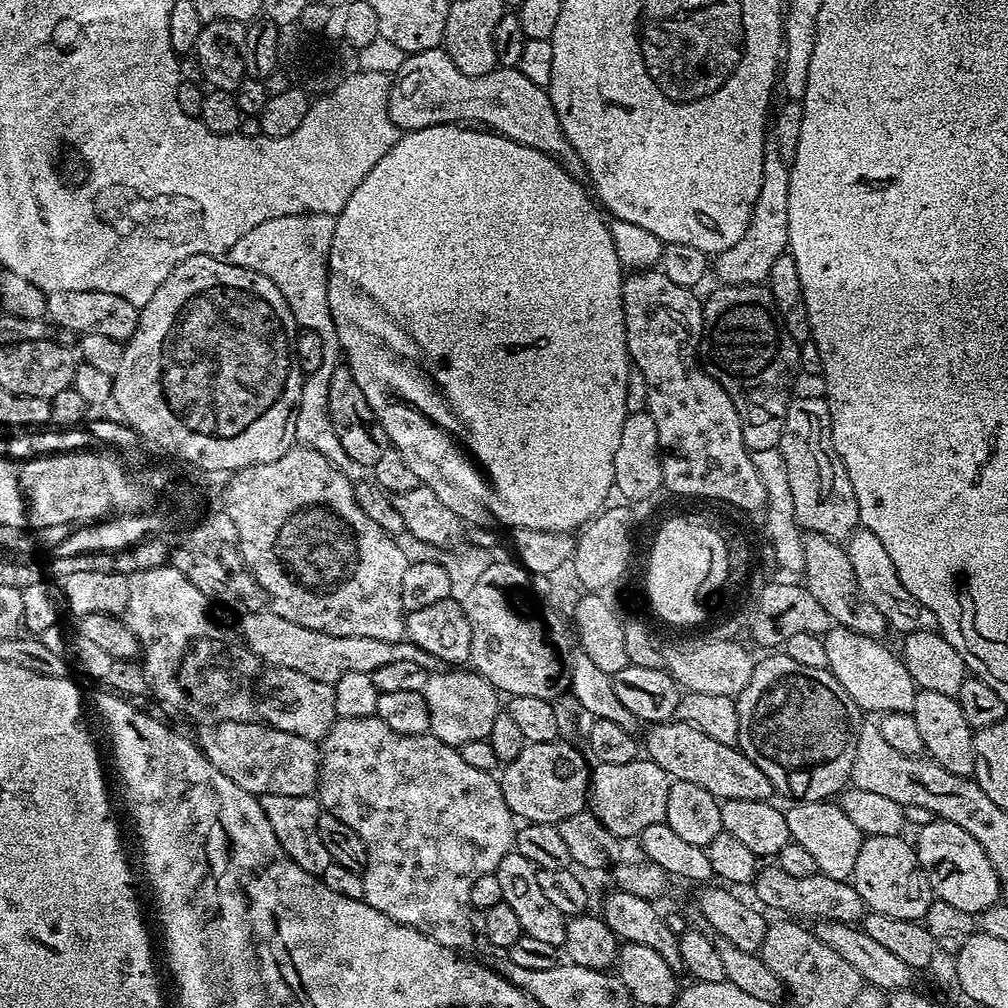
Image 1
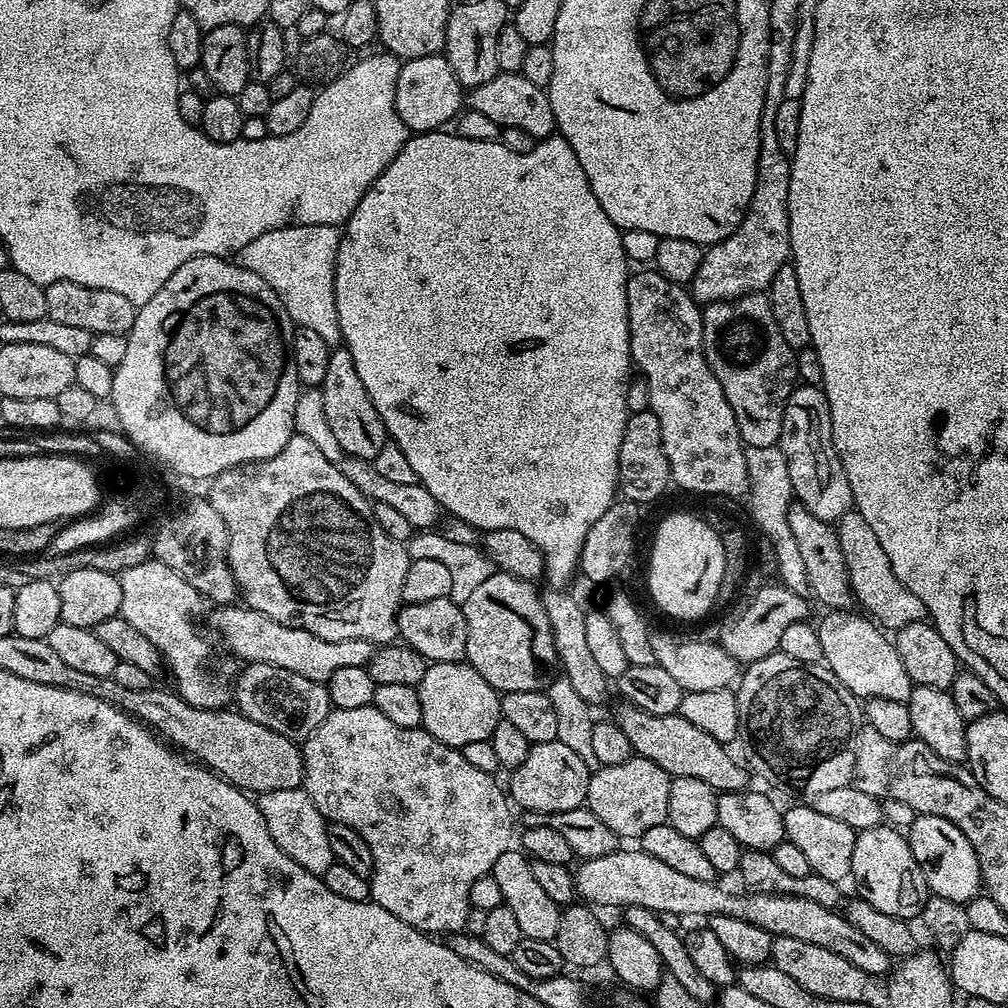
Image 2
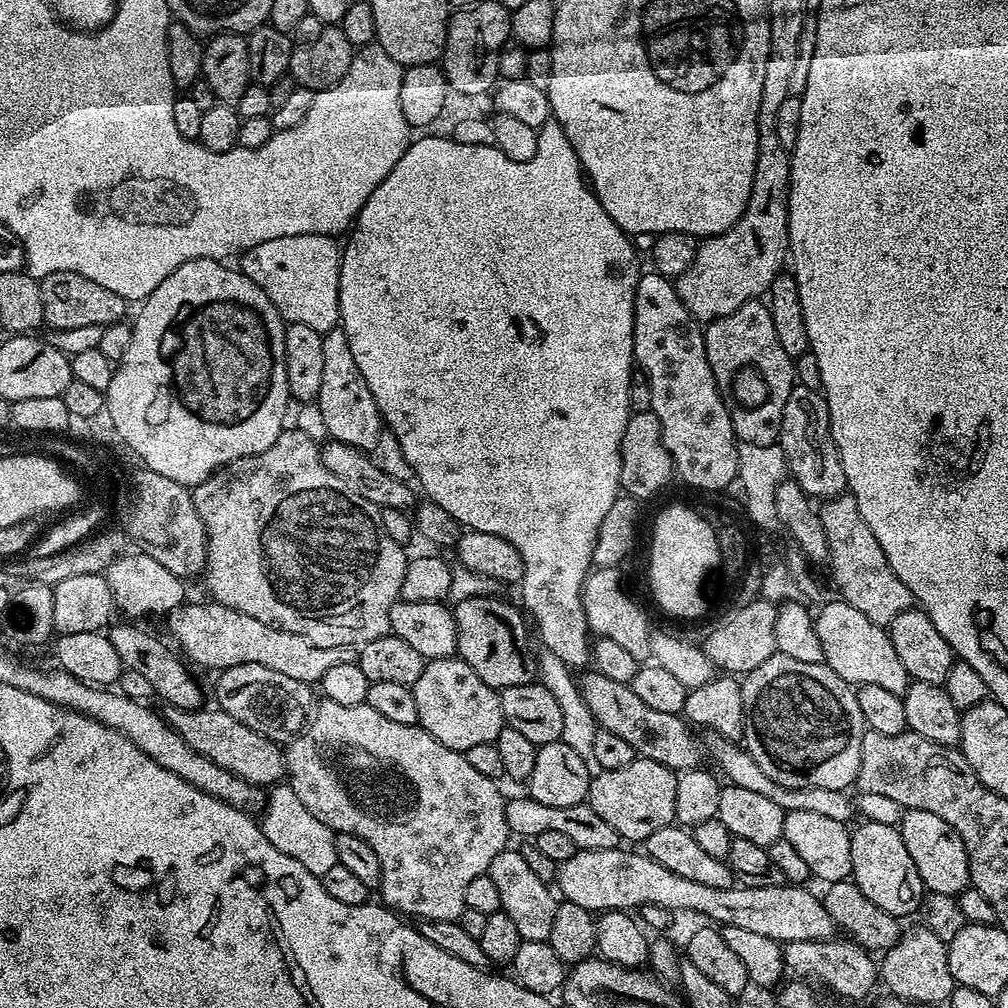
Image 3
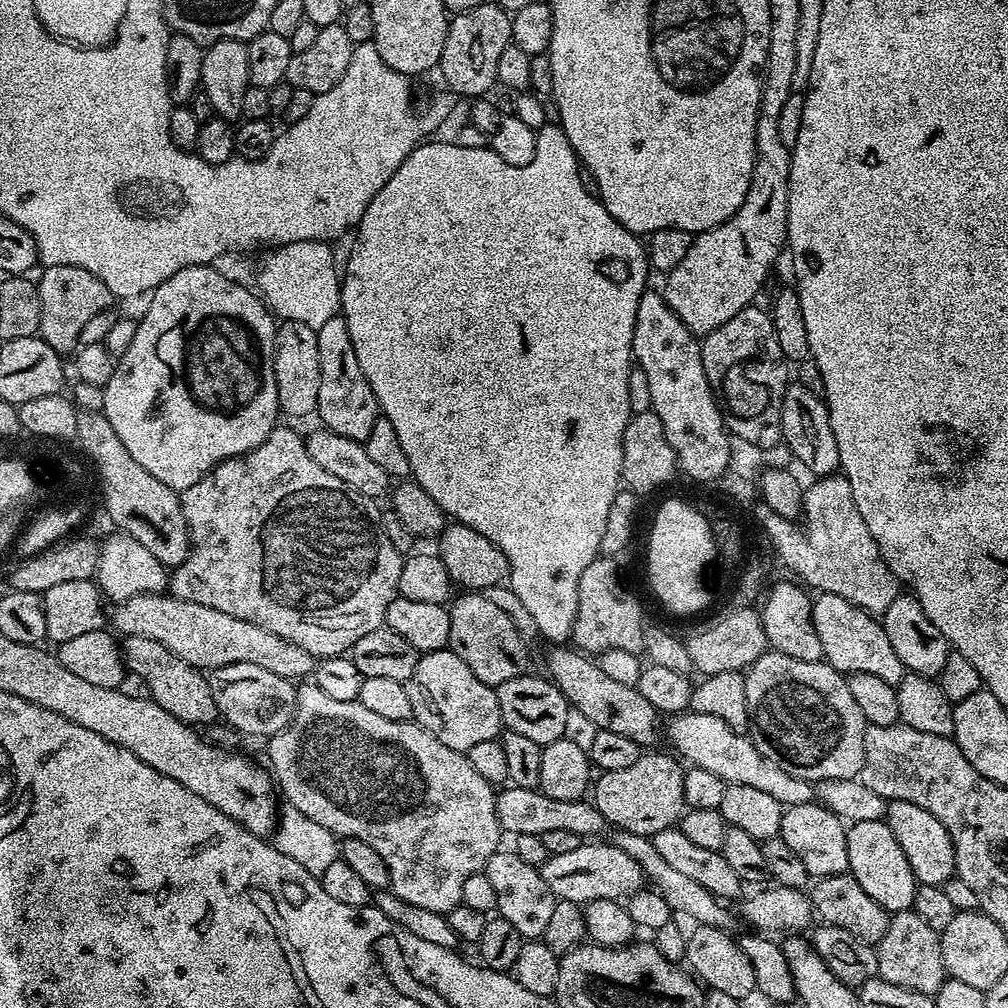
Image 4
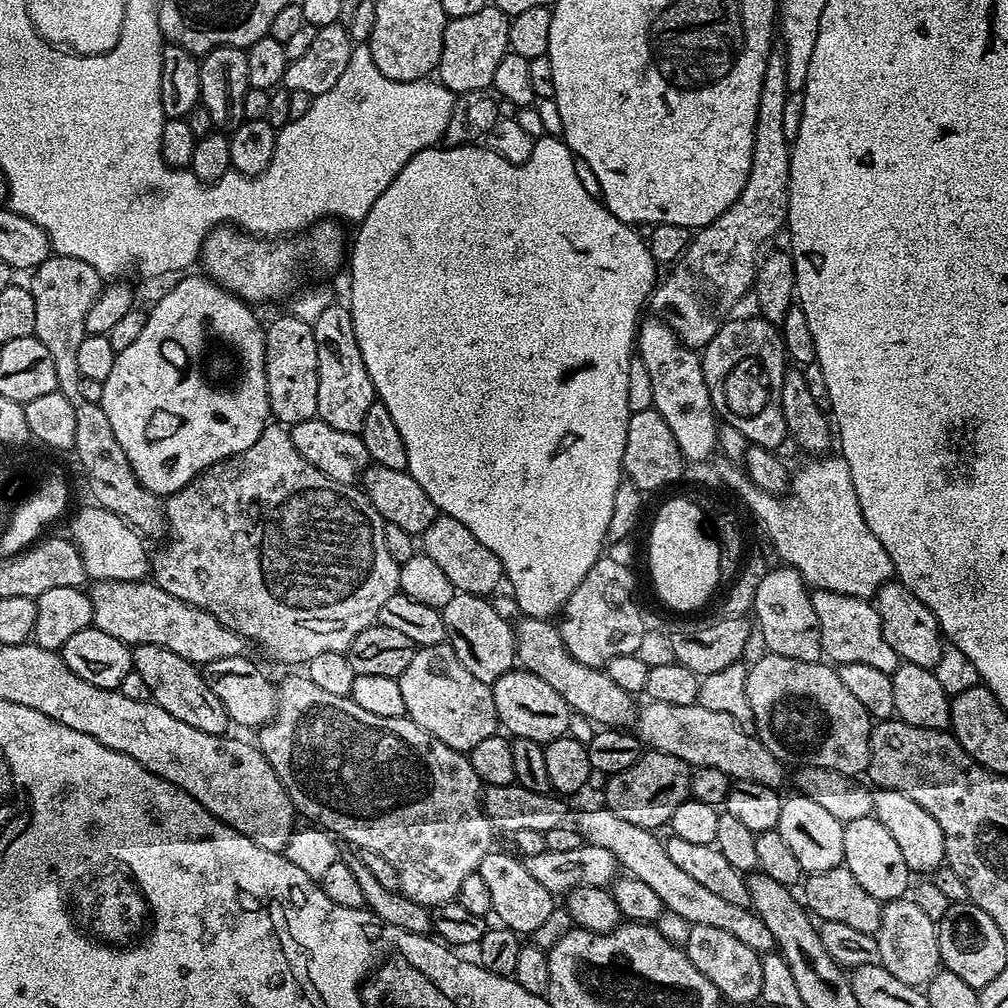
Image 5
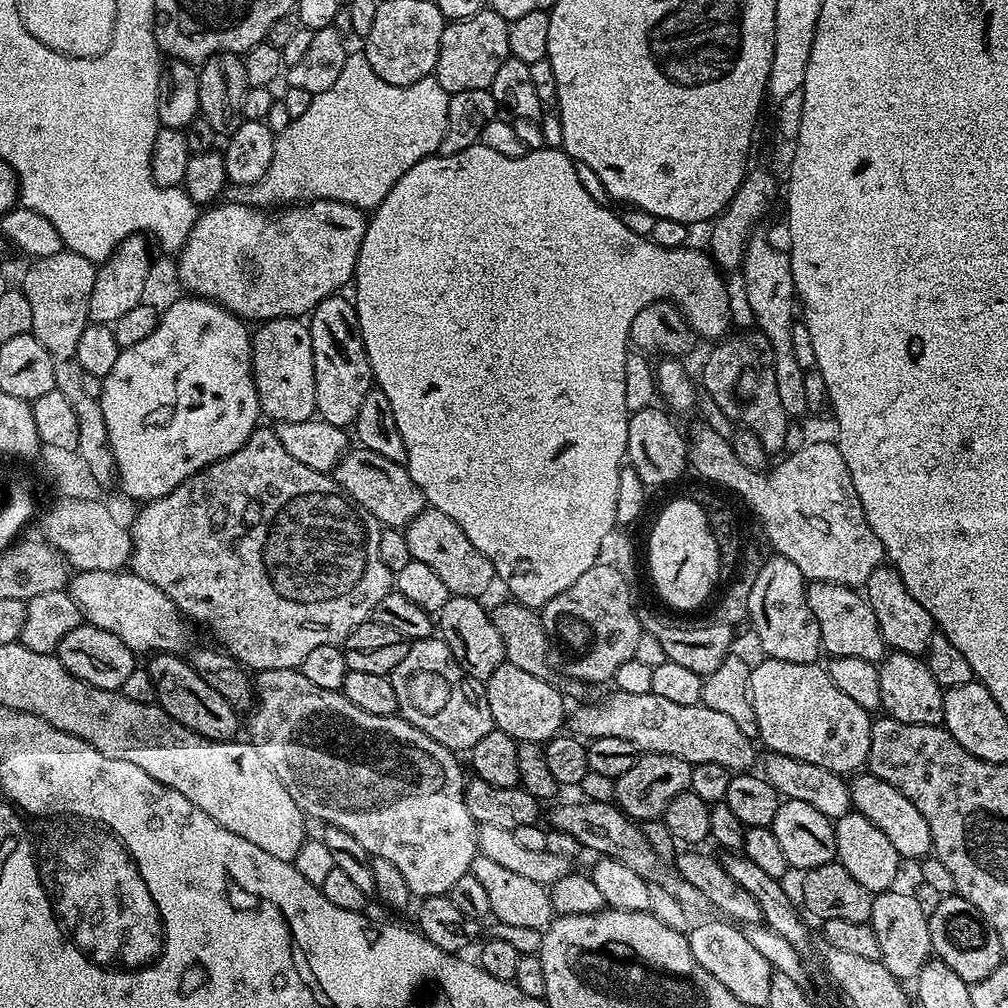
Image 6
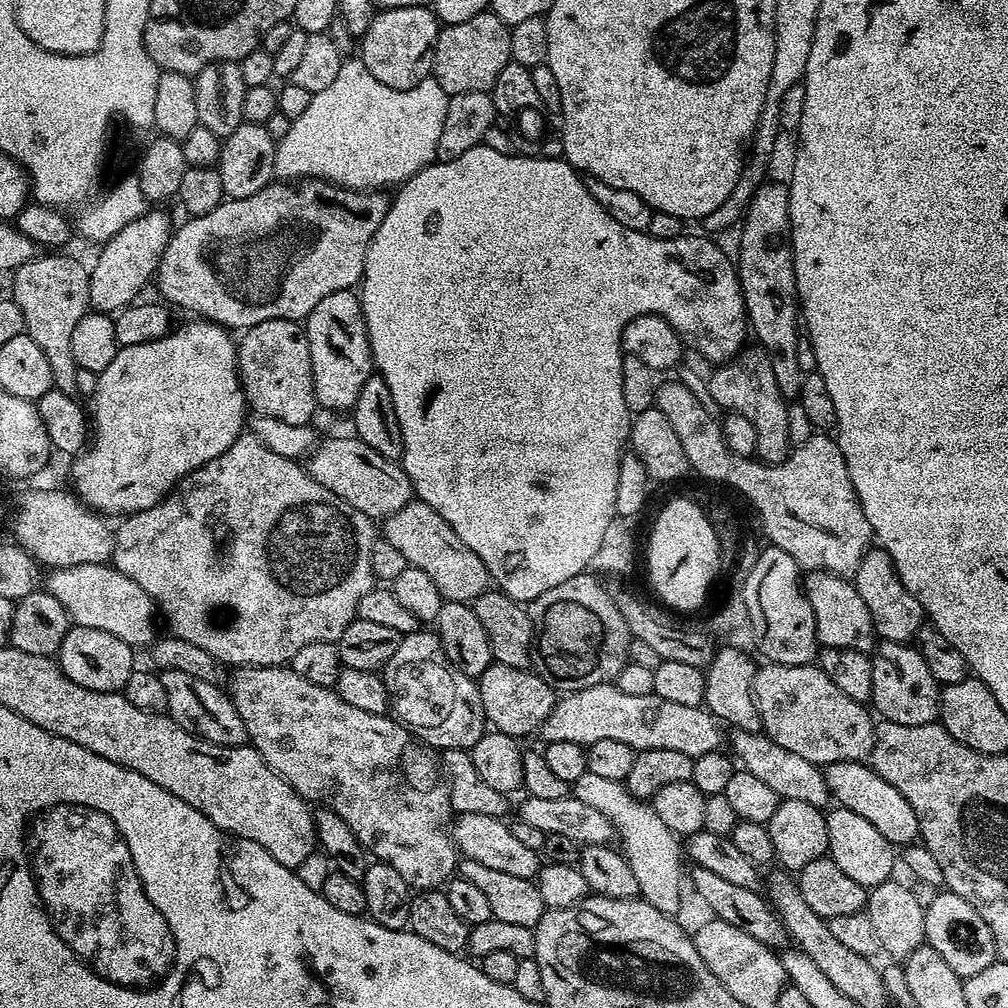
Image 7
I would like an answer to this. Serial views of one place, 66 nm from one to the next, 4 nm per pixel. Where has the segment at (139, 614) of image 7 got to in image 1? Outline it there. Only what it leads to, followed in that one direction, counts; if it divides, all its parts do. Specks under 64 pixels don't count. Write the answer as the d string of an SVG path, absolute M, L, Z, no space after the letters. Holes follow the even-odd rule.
M271 610L249 612L241 620L244 621L238 624L238 631L244 637L244 643L265 665L298 670L298 674L306 674L306 678L314 678L314 682L333 685L342 678L342 674L350 674L353 670L371 673L378 670L378 666L386 666L390 662L414 662L430 674L438 668L434 654L426 654L426 650L408 643L407 639L382 642L382 638L331 636L318 630L306 630L306 626L298 626L298 622L286 622L286 618Z

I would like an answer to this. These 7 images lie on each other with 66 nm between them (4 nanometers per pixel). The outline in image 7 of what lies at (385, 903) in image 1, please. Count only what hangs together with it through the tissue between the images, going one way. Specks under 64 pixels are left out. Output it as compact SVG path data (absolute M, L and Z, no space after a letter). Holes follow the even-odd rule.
M291 667L238 668L231 673L231 676L227 681L226 688L232 697L238 714L242 718L242 722L248 727L248 740L251 747L260 753L260 757L279 776L284 777L284 781L303 800L312 806L334 810L334 814L338 814L338 818L342 818L342 822L346 822L346 826L350 826L350 830L358 838L360 845L364 847L365 853L371 854L377 861L394 866L394 870L398 870L398 874L402 874L402 878L406 878L406 882L414 890L436 890L447 885L448 881L453 879L458 868L458 853L449 828L454 819L452 790L449 781L446 779L446 773L437 749L430 747L422 740L416 739L409 729L393 719L391 715L379 716L378 714L366 714L366 710L357 710L354 706L349 706L347 702L342 702L342 698L335 690L314 686L314 682L306 682L306 678L302 678L296 672L293 672Z

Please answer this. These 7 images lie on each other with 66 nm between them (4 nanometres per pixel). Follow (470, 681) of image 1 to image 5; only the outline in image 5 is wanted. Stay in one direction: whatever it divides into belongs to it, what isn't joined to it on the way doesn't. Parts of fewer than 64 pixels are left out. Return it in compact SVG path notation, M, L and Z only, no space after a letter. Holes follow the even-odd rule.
M447 643L429 648L416 648L410 658L410 666L398 677L402 699L406 701L406 715L422 730L434 738L446 742L454 750L469 753L478 742L497 735L498 721L494 710L492 689L478 682Z

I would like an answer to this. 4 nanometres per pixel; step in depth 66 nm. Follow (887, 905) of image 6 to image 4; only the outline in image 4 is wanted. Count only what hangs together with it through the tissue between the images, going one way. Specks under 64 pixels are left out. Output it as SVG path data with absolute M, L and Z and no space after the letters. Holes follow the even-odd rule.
M913 910L897 912L889 919L886 934L875 945L875 949L878 975L886 982L894 982L894 986L906 986L931 996L946 979L939 935Z

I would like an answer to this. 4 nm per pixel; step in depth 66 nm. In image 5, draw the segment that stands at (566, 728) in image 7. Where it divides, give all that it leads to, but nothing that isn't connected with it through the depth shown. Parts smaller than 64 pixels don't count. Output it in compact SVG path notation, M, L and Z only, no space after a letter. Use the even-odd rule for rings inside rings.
M648 700L645 705L637 711L634 721L634 732L640 737L641 745L653 752L674 754L674 758L682 758L689 766L714 766L733 781L753 780L774 789L781 787L785 765L776 760L745 725L734 722L730 714L706 710L699 702L690 706L670 706L670 702Z

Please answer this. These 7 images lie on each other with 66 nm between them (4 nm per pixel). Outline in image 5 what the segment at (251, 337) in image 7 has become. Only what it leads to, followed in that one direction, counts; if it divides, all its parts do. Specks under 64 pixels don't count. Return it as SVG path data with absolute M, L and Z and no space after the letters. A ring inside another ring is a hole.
M291 314L280 316L267 325L266 386L270 394L272 416L279 423L291 426L316 416L318 406L318 346L314 346L312 325Z

